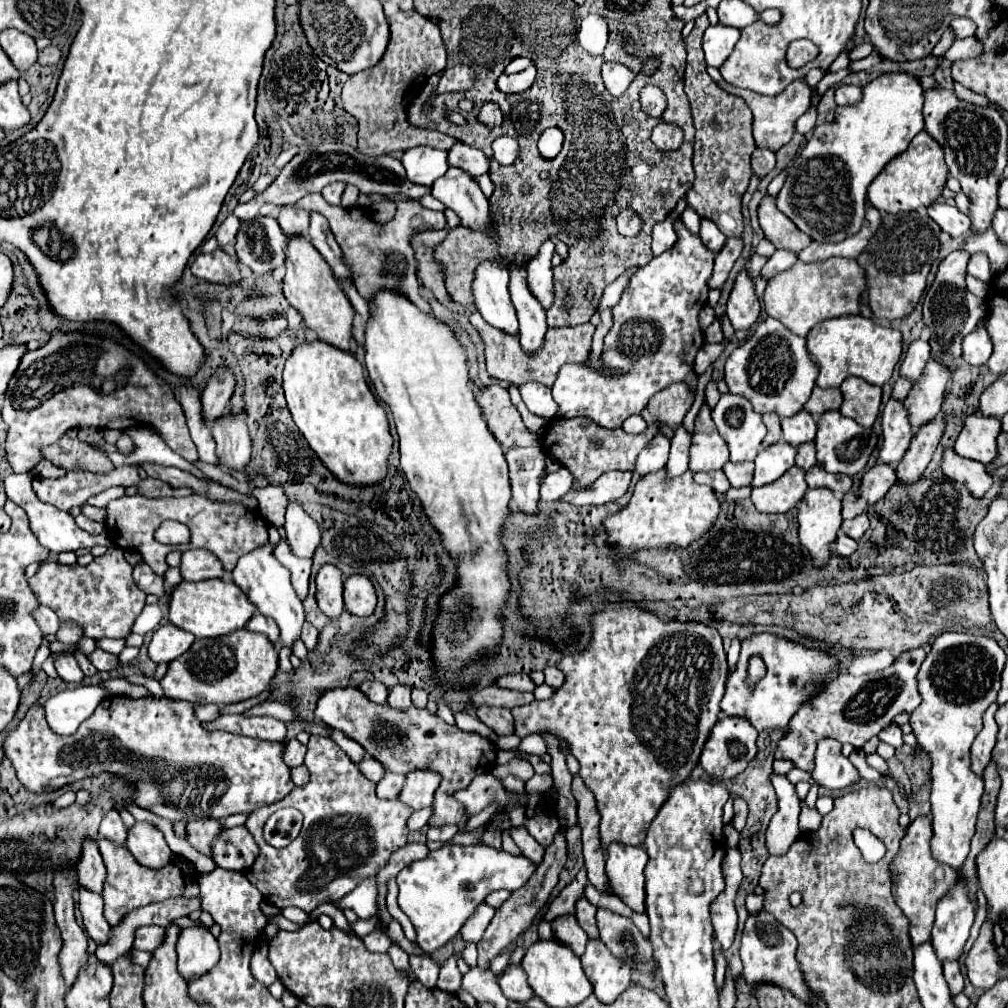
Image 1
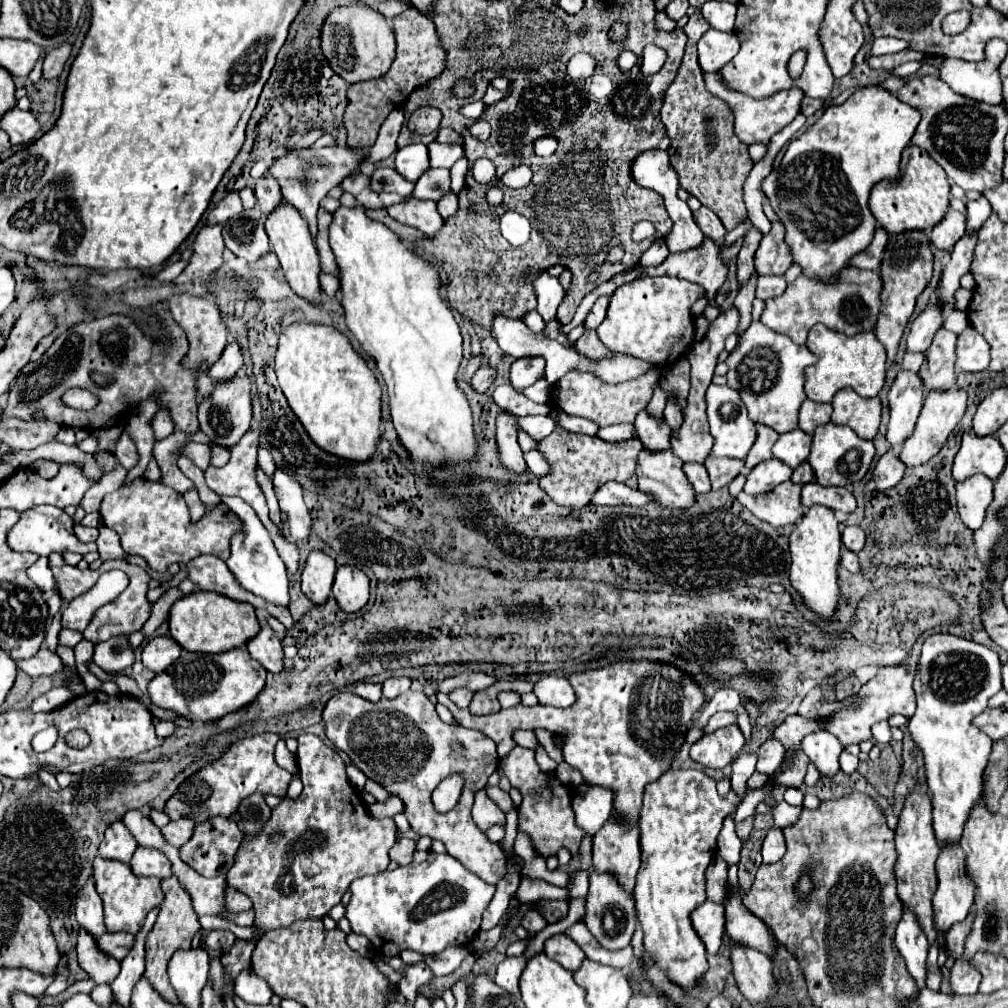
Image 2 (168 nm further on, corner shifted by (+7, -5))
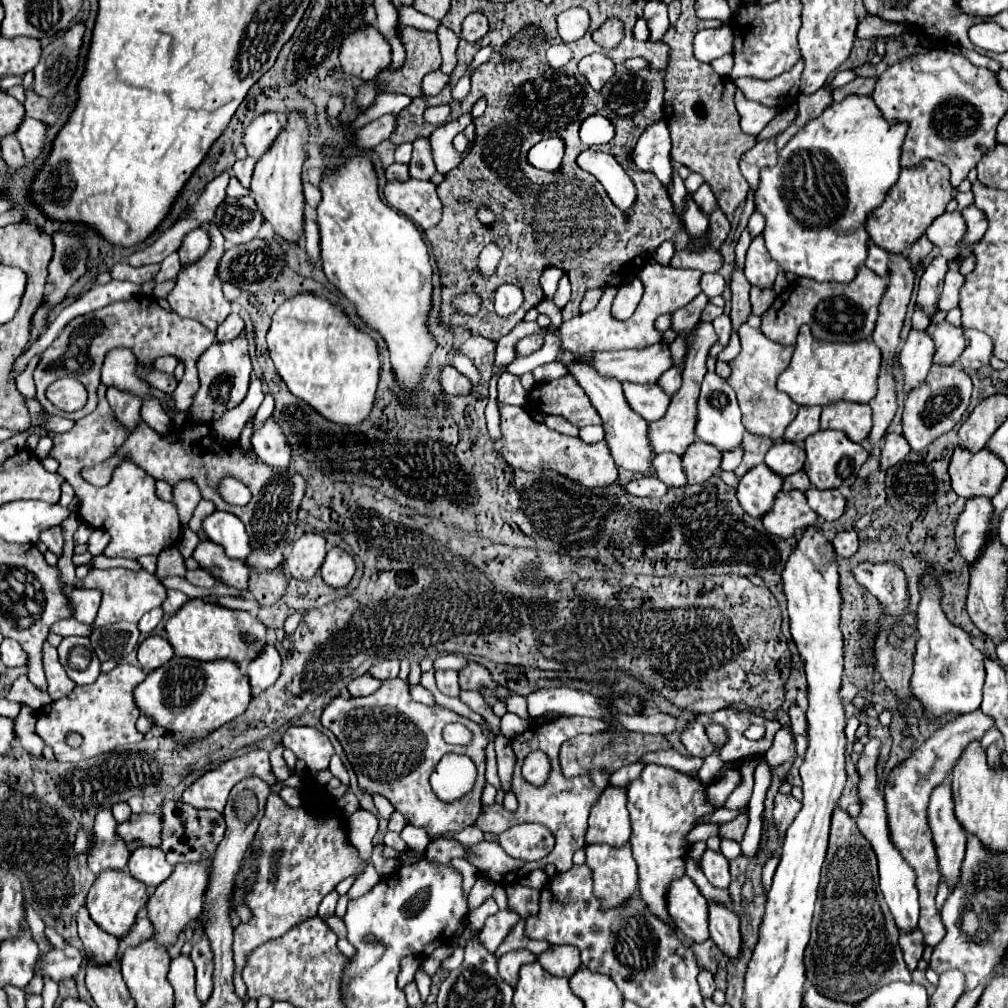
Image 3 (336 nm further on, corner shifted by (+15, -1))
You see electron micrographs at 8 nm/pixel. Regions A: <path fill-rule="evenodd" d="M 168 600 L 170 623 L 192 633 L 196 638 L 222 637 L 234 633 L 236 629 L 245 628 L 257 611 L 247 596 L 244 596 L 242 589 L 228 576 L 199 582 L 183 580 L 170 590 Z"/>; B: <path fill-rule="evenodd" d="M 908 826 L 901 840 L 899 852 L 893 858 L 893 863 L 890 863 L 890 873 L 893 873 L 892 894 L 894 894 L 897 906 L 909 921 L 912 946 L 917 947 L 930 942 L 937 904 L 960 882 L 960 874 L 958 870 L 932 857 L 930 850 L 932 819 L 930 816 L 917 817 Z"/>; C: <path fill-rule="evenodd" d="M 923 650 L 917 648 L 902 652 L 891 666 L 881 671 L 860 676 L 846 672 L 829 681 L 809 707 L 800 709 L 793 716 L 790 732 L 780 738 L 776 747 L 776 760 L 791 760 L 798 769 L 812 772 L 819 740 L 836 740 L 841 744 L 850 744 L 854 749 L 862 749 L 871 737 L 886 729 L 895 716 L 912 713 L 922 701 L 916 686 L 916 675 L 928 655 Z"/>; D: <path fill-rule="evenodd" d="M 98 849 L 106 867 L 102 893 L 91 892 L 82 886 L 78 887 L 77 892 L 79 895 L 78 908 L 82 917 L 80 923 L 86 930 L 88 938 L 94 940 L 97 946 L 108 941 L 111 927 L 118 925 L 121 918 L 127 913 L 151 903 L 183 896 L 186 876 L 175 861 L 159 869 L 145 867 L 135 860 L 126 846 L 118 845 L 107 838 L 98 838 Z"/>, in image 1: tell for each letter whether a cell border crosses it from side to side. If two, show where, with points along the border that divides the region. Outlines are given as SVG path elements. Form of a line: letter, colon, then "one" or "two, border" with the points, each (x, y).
A: one
B: one
C: one
D: two, border (100, 893), (103, 899), (104, 918), (112, 925)

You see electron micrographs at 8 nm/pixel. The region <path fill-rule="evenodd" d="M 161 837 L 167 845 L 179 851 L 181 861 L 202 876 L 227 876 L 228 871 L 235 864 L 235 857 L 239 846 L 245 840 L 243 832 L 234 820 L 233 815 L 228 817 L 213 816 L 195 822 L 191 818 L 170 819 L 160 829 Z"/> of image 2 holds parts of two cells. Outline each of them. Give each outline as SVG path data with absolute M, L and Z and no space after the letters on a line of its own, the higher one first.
M233 815L228 817L213 816L195 822L191 838L183 846L179 846L177 850L181 861L184 861L202 876L226 877L228 871L232 869L232 865L235 864L237 850L244 840L243 832L235 822Z
M191 818L170 819L161 827L160 833L167 845L178 849L191 838L193 827L195 827L195 821Z

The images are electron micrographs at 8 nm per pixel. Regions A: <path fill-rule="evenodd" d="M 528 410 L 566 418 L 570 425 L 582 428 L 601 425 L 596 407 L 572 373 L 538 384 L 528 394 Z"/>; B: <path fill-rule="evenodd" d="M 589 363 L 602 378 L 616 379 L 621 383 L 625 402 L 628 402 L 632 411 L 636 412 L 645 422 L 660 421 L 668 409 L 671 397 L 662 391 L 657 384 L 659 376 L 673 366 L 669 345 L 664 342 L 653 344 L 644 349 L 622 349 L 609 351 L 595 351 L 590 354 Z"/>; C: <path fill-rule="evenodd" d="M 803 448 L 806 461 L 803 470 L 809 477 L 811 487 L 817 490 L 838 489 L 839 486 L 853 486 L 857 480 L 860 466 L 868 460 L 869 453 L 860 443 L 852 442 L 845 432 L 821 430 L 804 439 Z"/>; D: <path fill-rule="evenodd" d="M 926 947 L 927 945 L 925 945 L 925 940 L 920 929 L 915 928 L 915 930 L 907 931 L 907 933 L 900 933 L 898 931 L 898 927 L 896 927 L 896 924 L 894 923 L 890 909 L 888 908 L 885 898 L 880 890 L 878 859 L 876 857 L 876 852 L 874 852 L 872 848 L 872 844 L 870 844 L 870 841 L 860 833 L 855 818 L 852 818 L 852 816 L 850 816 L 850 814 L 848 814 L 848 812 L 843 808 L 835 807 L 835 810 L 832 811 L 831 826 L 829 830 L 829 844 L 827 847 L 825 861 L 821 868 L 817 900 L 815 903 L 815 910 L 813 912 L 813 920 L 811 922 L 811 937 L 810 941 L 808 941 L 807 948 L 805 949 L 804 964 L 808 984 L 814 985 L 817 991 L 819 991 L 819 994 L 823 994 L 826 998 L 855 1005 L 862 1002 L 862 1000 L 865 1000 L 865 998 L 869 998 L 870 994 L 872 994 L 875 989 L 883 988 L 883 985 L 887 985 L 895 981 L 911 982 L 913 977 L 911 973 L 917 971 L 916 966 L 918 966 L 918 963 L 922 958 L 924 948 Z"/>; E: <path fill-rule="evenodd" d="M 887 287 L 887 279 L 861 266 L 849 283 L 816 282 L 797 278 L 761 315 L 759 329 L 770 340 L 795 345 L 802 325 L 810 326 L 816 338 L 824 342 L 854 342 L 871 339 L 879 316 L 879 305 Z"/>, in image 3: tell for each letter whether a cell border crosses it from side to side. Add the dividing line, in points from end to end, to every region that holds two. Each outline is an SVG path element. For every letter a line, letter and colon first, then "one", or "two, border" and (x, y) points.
A: one
B: two, border (621, 383), (625, 381), (645, 384), (656, 383)
C: one
D: two, border (901, 933), (898, 936), (898, 945), (910, 973)
E: one

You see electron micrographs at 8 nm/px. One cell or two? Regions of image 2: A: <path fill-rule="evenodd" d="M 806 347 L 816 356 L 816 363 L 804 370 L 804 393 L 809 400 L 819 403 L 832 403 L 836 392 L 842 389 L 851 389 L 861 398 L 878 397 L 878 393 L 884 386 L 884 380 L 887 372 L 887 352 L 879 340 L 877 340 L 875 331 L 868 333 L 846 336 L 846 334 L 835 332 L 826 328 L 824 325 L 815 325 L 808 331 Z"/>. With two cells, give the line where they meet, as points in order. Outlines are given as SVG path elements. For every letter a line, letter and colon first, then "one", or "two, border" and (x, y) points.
A: one

